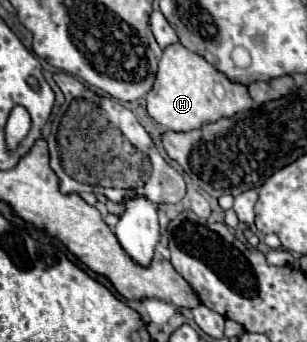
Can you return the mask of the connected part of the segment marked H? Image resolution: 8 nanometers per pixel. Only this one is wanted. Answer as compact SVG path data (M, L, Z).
M170 45L164 49L156 81L152 91L146 95L148 115L160 123L166 131L194 131L222 117L232 117L236 113L254 107L246 87L222 77L204 57L190 53L184 45Z

